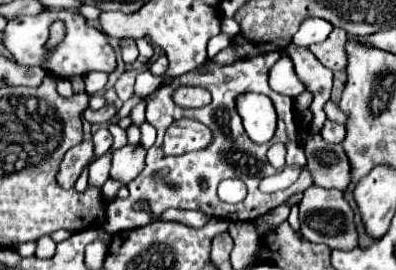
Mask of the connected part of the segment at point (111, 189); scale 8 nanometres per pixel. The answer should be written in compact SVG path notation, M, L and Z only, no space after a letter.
M109 178L105 184L103 185L102 192L104 195L105 200L112 201L116 198L117 191L121 189L121 187L124 187L122 183L119 183L118 181L115 181L111 178Z

